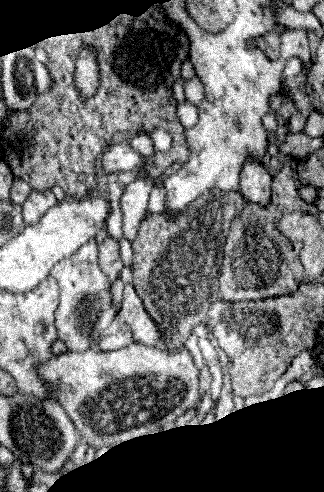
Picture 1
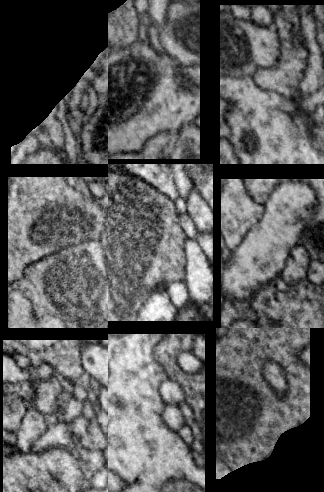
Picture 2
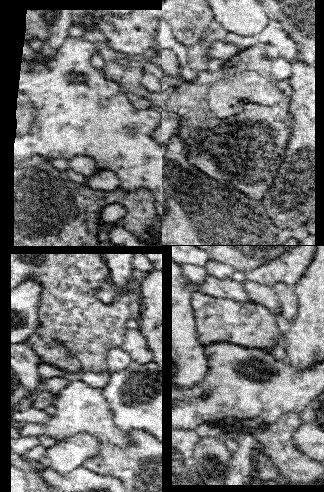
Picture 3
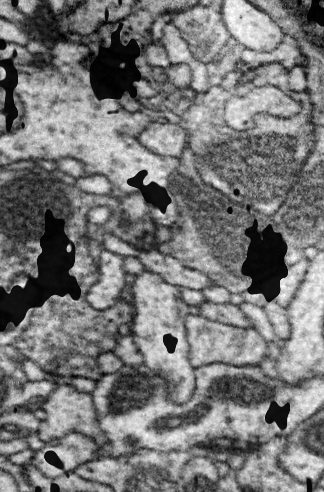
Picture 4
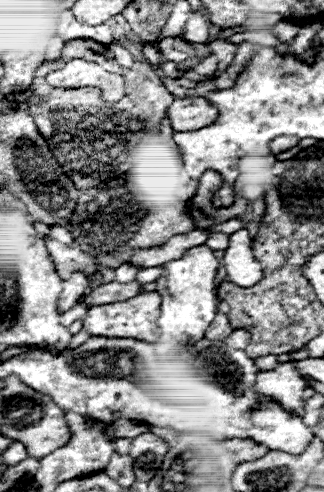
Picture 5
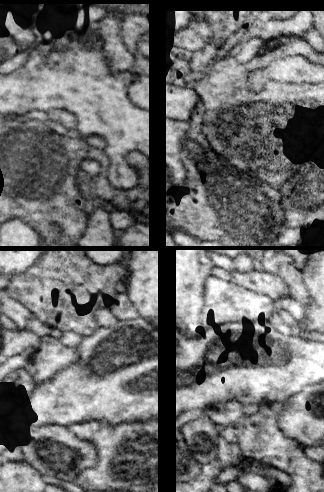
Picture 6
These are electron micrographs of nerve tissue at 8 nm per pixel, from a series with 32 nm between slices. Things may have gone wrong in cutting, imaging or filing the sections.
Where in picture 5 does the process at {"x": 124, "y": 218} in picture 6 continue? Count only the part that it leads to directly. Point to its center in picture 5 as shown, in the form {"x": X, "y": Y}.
{"x": 218, "y": 242}

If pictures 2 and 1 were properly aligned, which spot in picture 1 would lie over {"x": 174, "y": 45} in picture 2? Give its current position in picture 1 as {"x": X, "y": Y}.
{"x": 64, "y": 428}

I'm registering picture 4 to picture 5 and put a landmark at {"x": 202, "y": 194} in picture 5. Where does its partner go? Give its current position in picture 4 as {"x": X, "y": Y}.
{"x": 147, "y": 218}

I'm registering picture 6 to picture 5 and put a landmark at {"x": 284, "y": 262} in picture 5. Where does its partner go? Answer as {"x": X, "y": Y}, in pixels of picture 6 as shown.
{"x": 54, "y": 236}

